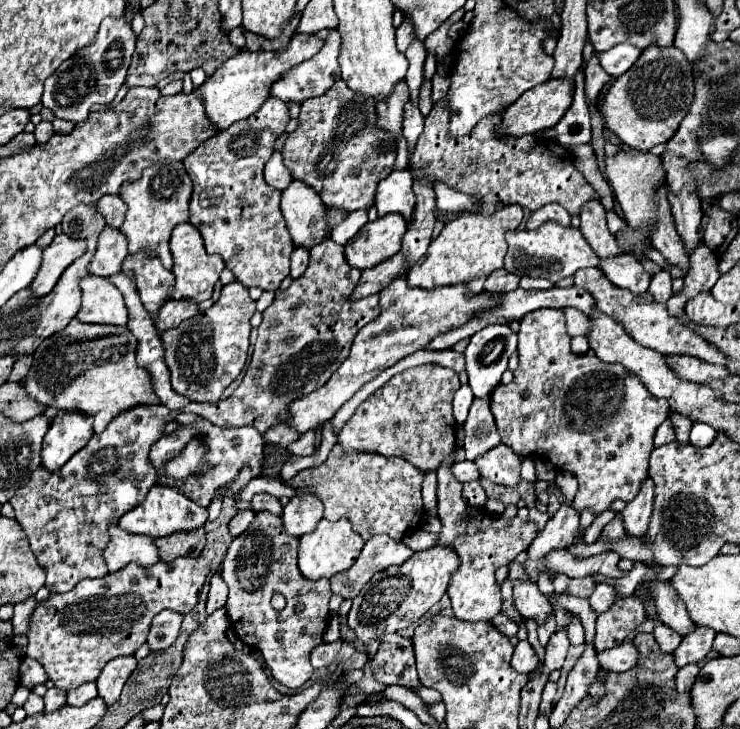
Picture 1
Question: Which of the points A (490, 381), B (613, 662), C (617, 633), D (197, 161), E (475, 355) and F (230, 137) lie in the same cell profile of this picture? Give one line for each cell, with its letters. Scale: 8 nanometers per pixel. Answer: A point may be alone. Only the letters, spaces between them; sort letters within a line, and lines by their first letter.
A E
B
C
D F

